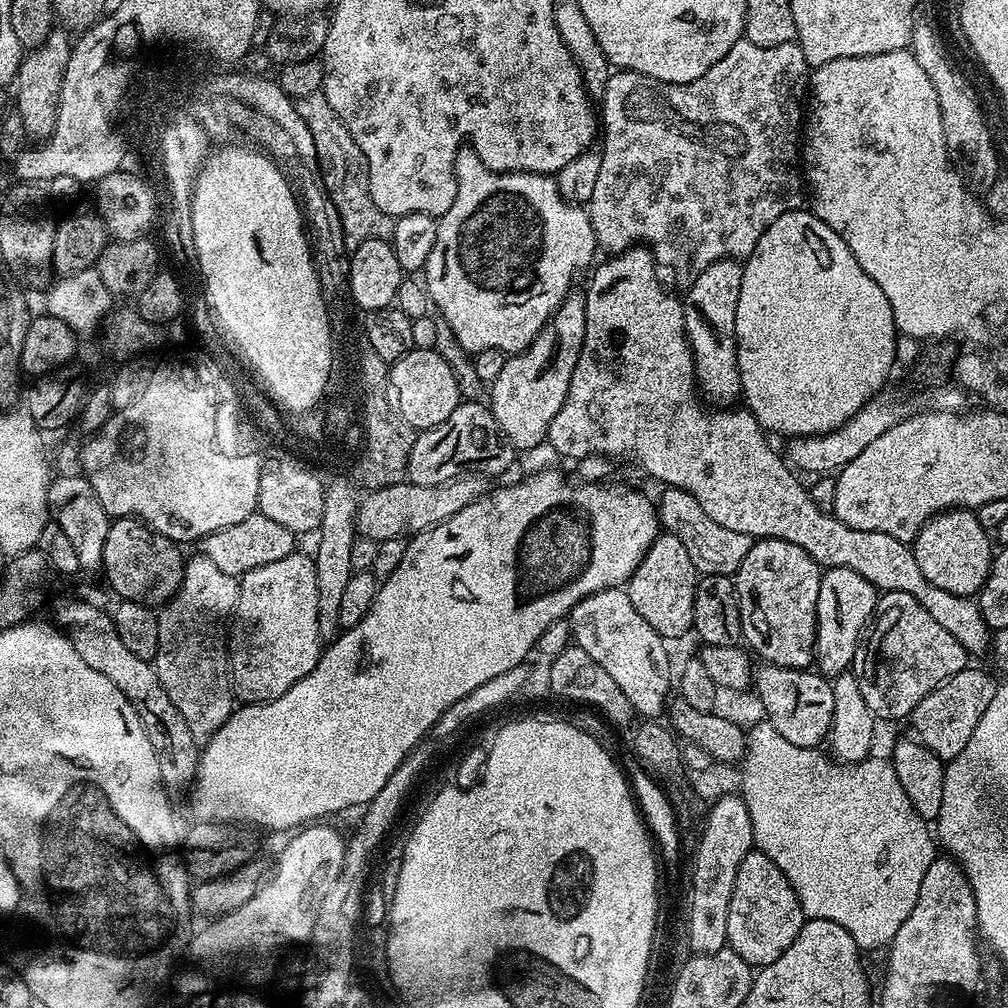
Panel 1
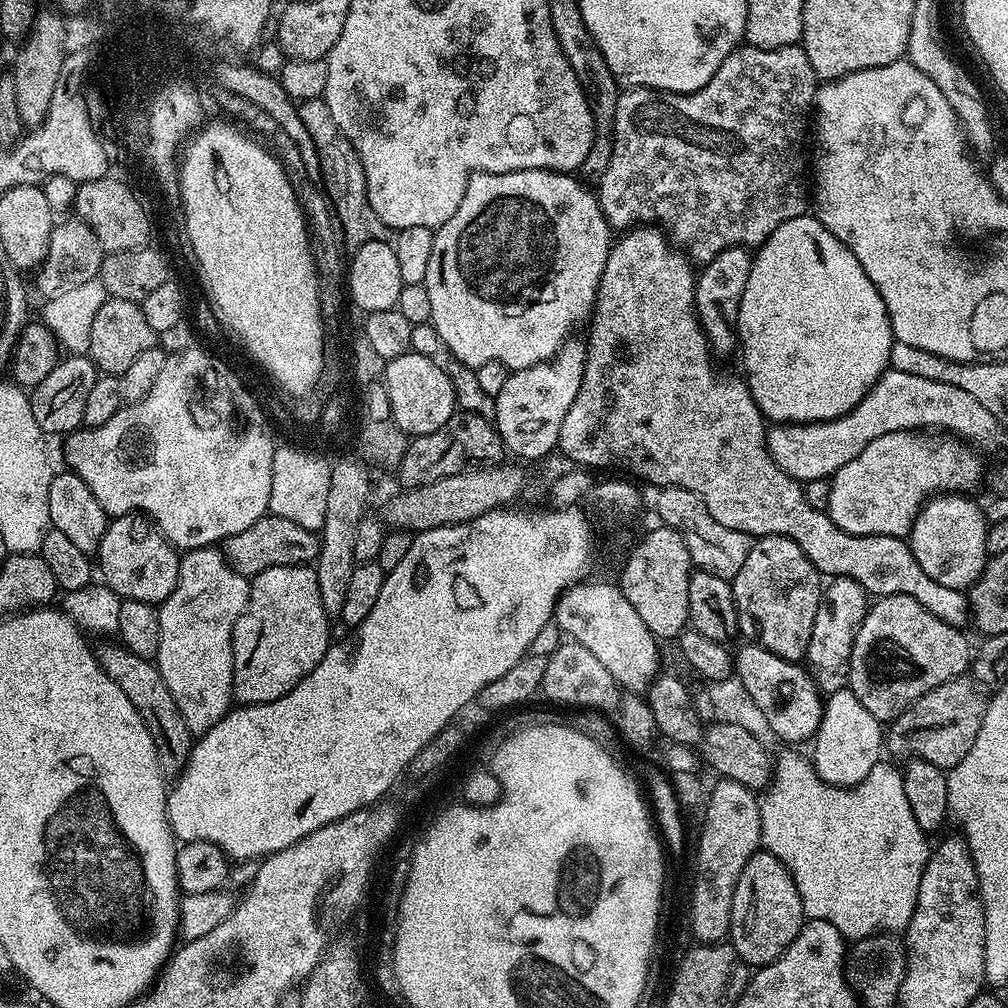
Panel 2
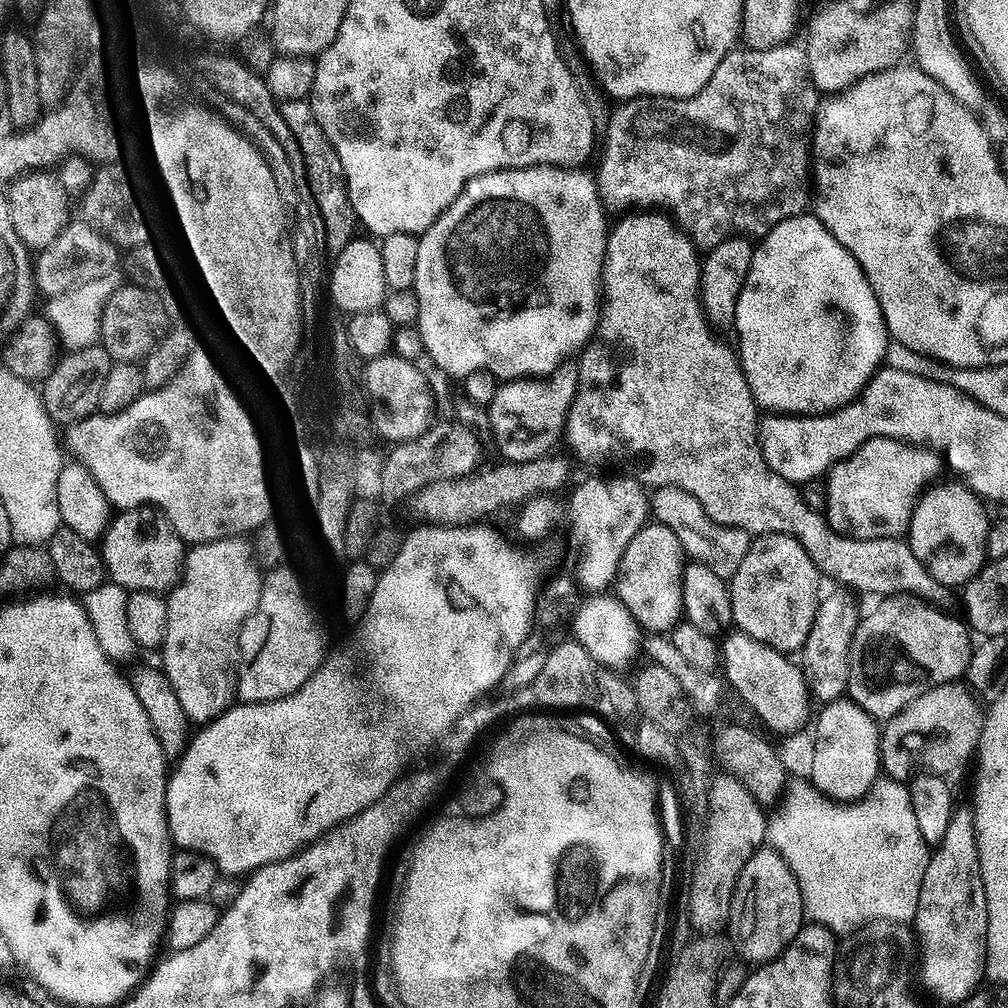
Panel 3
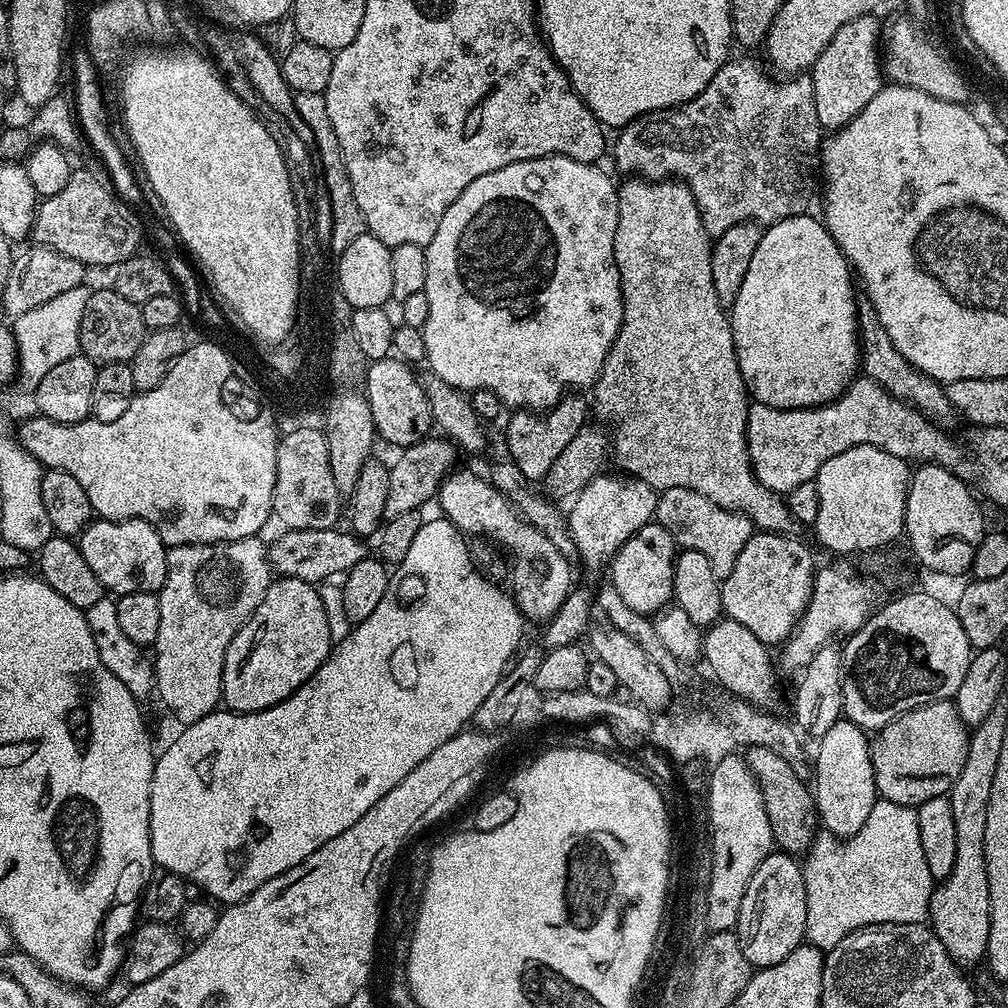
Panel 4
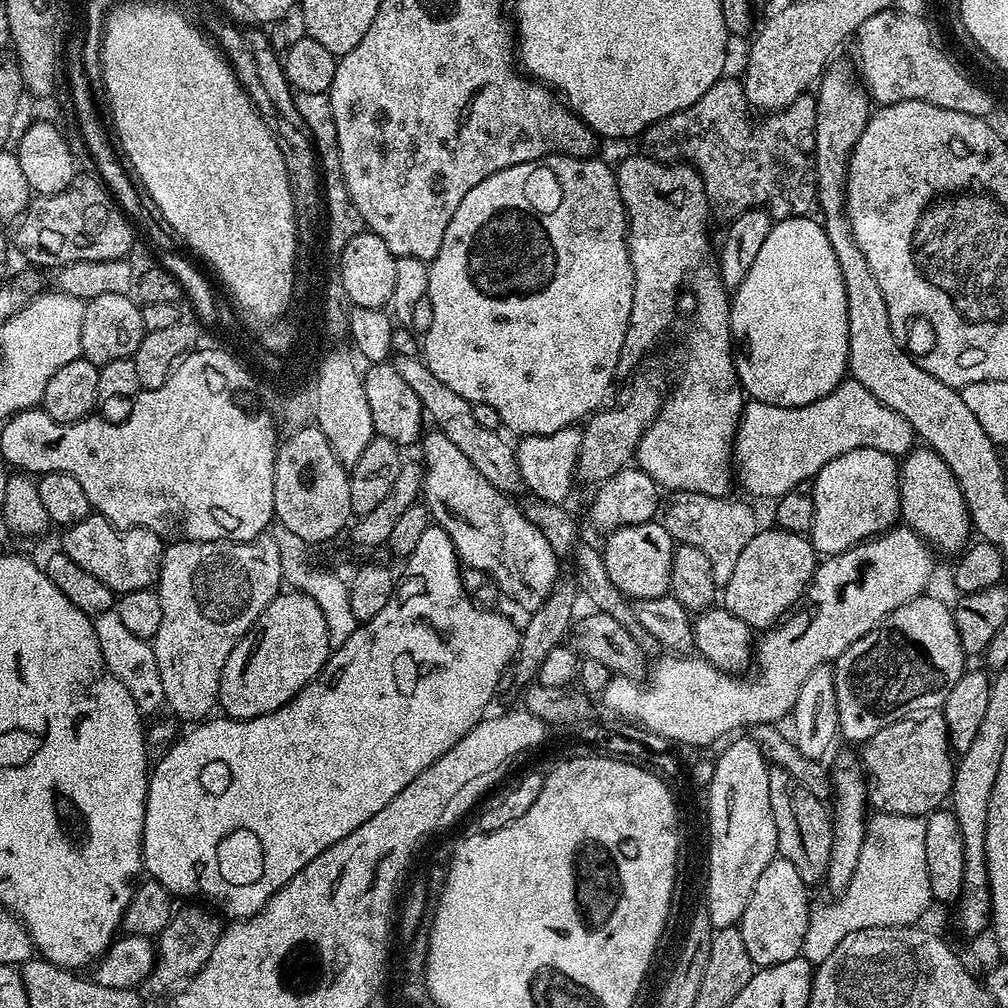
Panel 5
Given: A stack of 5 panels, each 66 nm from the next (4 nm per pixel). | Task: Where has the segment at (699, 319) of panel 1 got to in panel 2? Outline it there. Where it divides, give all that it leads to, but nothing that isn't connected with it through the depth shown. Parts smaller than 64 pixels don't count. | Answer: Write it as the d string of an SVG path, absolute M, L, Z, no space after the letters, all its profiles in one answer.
M732 247L722 250L708 264L703 265L696 281L696 313L700 316L700 325L708 339L708 345L713 353L728 352L735 349L738 344L738 333L736 331L736 319L742 302L742 290L746 290L746 278L750 278L750 266L752 265L753 253L749 251L742 254L742 247Z

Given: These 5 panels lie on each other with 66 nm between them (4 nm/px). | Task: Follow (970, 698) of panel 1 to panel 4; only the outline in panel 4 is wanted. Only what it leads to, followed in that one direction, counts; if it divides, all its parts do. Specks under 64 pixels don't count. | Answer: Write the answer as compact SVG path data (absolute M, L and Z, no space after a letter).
M934 700L895 716L871 741L876 791L890 802L918 806L952 791L962 766L966 766L969 725L962 722L952 700Z

